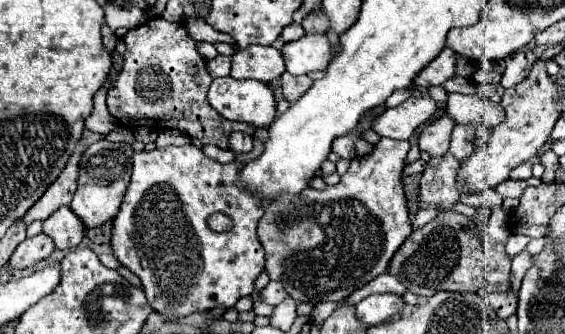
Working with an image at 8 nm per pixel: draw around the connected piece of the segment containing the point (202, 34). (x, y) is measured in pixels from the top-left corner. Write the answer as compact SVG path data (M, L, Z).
M188 19L188 21L186 21L186 27L188 27L188 33L190 33L196 41L208 41L208 43L226 41L228 45L234 47L234 51L238 51L238 45L234 43L234 39L232 39L230 35L212 29L212 27L210 27L206 21L202 21L202 19Z

